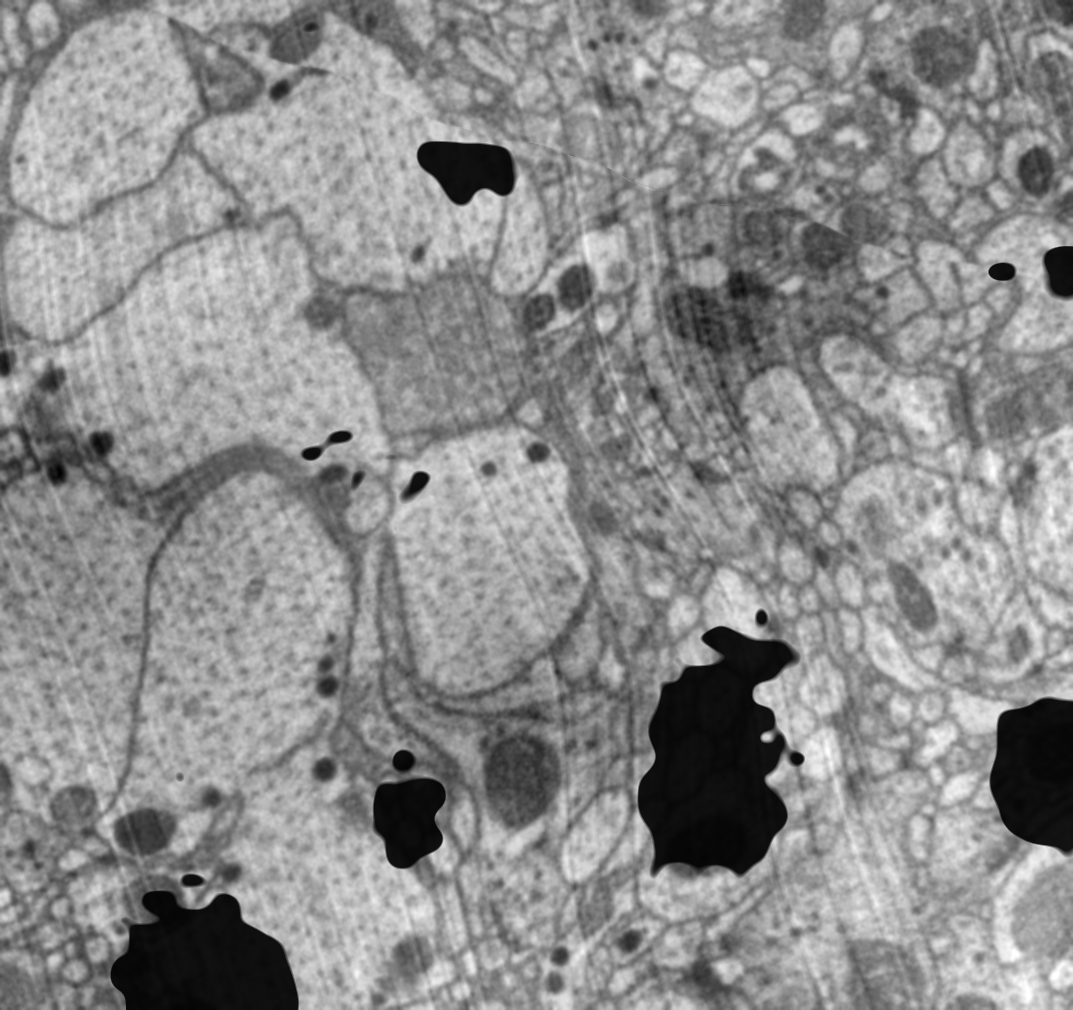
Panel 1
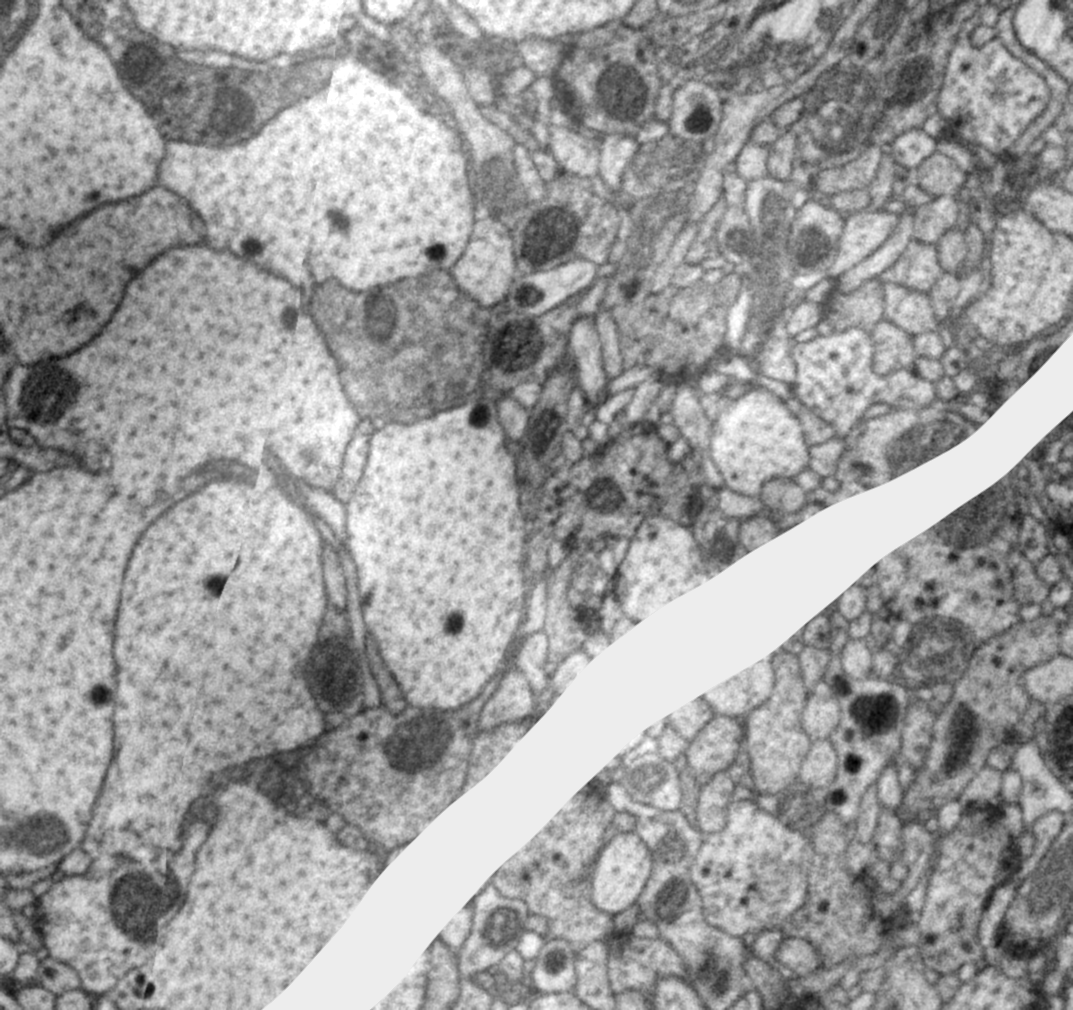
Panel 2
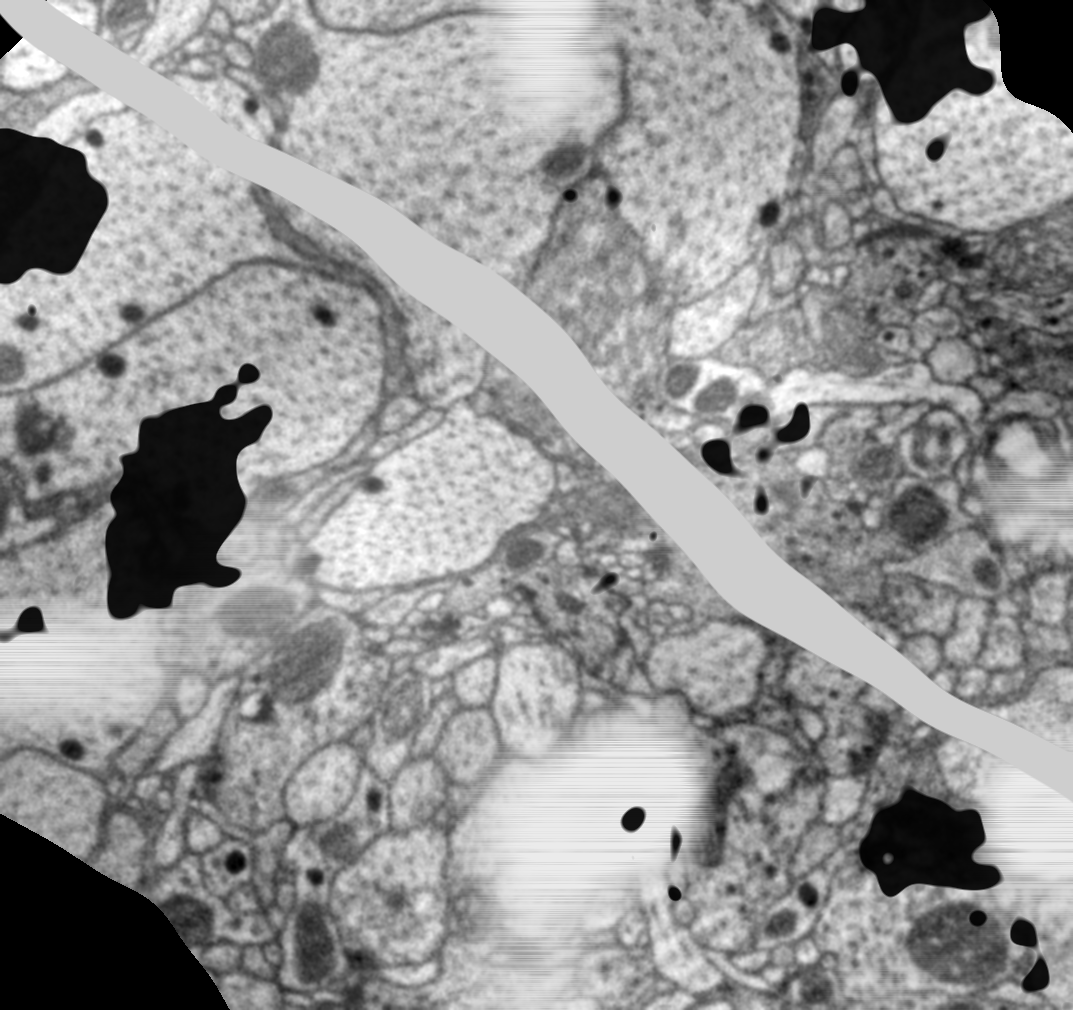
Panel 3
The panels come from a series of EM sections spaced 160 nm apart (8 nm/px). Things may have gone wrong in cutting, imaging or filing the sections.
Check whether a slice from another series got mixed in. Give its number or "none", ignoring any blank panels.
none

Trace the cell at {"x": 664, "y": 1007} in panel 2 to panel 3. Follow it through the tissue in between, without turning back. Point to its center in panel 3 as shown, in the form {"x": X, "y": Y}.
{"x": 267, "y": 848}

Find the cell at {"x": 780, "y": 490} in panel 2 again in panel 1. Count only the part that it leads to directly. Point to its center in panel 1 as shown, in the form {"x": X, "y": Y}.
{"x": 804, "y": 506}

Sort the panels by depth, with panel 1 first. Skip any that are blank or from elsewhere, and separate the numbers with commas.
1, 3, 2

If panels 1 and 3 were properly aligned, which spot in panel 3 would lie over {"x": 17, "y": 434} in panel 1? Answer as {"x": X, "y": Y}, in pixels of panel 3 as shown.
{"x": 259, "y": 45}

